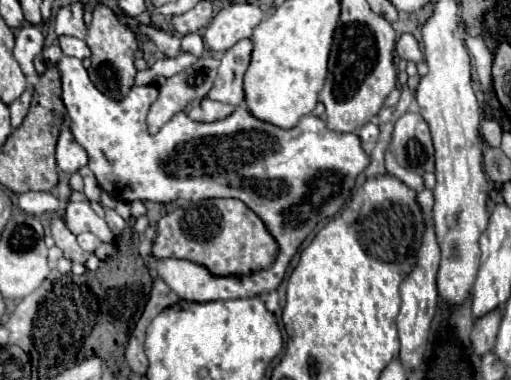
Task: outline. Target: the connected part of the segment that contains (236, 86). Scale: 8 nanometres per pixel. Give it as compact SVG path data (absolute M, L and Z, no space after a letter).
M242 39L232 49L228 49L220 59L216 85L212 87L212 91L206 97L234 105L234 107L244 105L242 77L250 65L250 55L252 55L250 39Z

